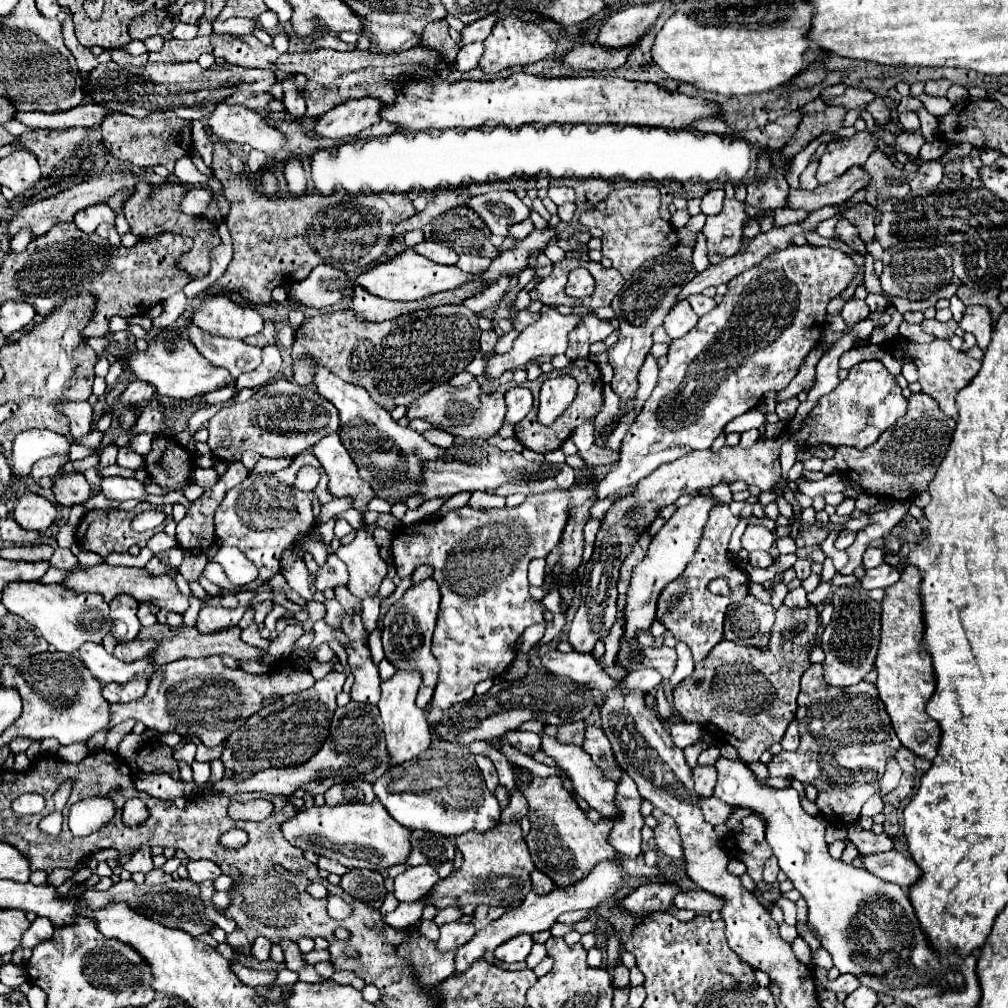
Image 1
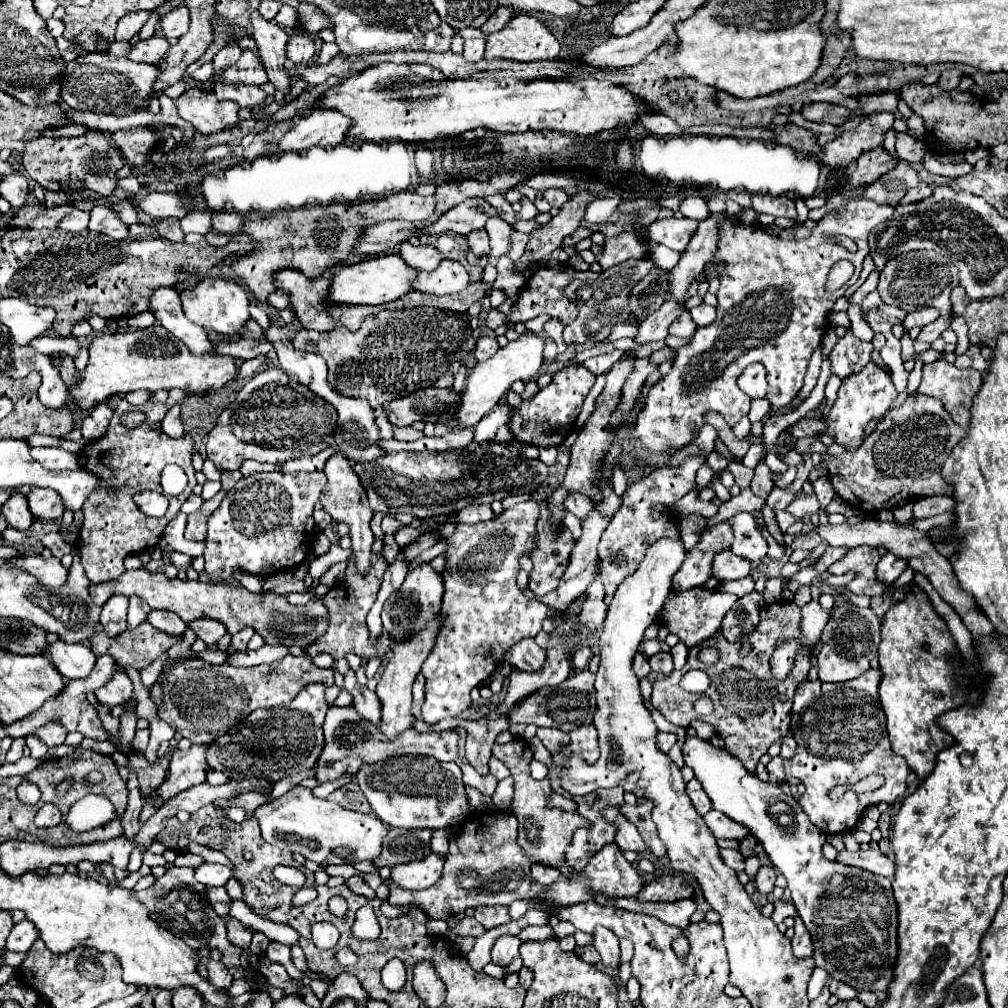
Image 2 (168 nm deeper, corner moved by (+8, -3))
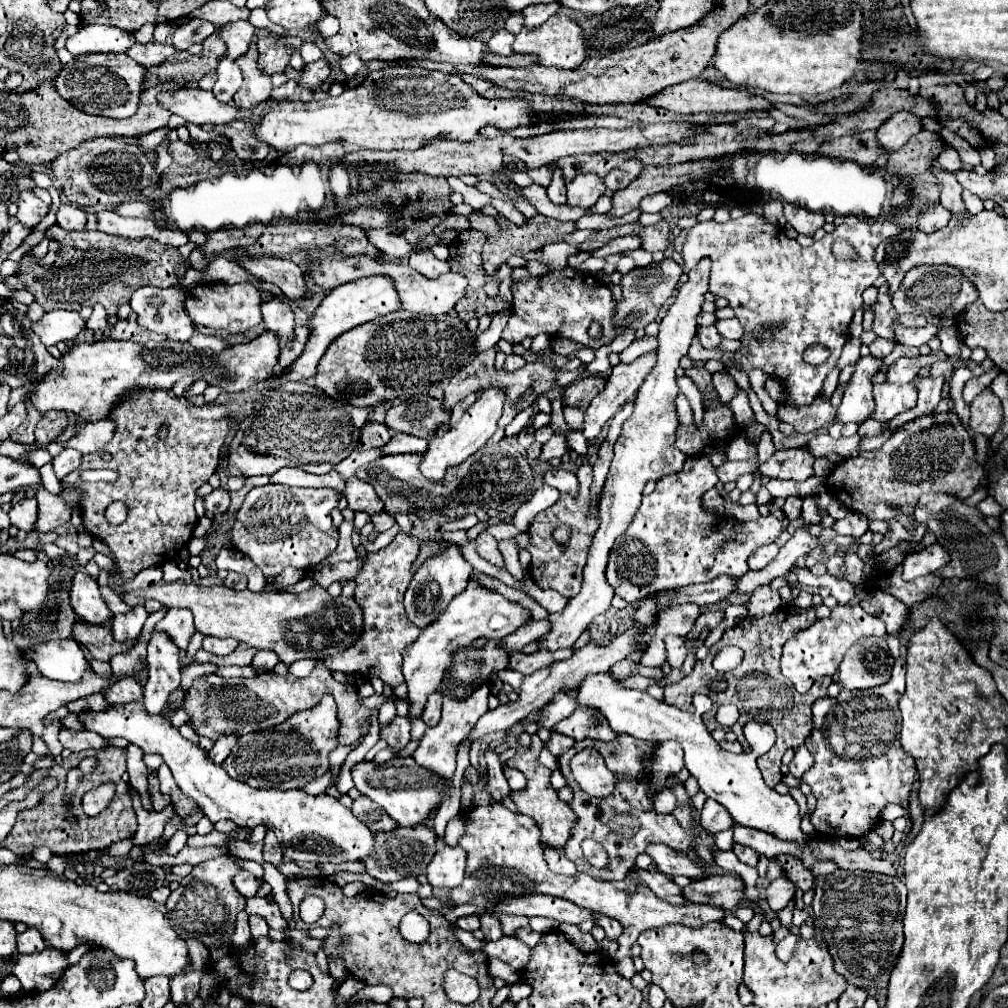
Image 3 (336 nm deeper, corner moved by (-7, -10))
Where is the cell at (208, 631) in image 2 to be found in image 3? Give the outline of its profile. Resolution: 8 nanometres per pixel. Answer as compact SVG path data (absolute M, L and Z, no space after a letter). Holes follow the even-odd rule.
M206 637L202 649L212 655L230 655L238 647L236 639L218 639L218 637Z

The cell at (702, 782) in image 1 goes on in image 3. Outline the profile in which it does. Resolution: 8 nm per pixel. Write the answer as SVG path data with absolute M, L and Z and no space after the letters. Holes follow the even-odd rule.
M706 799L706 805L702 809L702 827L710 831L710 835L714 835L718 831L730 829L732 819L728 819L728 811L724 811L720 803L716 803L714 799Z

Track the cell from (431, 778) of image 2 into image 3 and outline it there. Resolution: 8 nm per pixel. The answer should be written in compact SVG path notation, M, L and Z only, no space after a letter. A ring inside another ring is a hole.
M394 757L384 765L376 765L374 761L364 759L352 767L352 779L354 779L354 787L362 795L378 803L394 821L398 821L400 827L426 823L434 807L438 807L442 797L448 795L452 789L446 781L438 779L428 769L416 765L410 757Z

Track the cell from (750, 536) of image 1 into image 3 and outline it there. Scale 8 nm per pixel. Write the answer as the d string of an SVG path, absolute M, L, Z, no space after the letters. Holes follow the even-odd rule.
M776 543L758 547L758 549L750 555L748 565L750 565L750 569L762 569L762 567L766 567L776 555L778 555L778 545L776 545Z

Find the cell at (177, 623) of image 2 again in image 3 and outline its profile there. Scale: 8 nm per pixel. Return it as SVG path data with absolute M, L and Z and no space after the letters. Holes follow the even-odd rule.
M170 609L166 617L156 625L156 631L164 631L172 637L172 641L180 647L186 649L190 637L194 635L196 627L192 621L192 613L188 609Z

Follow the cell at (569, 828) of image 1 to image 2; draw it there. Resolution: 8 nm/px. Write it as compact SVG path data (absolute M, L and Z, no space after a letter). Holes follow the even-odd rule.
M511 740L503 746L493 746L493 756L499 758L509 770L515 780L515 796L511 802L511 812L519 820L519 846L525 852L527 858L535 864L545 864L551 868L559 868L565 864L565 848L569 846L569 840L573 838L573 832L577 828L589 828L589 820L585 820L579 814L569 814L559 808L547 808L547 798L553 794L549 778L545 780L533 780L529 772L529 762L533 758L533 752L527 742L523 740Z

